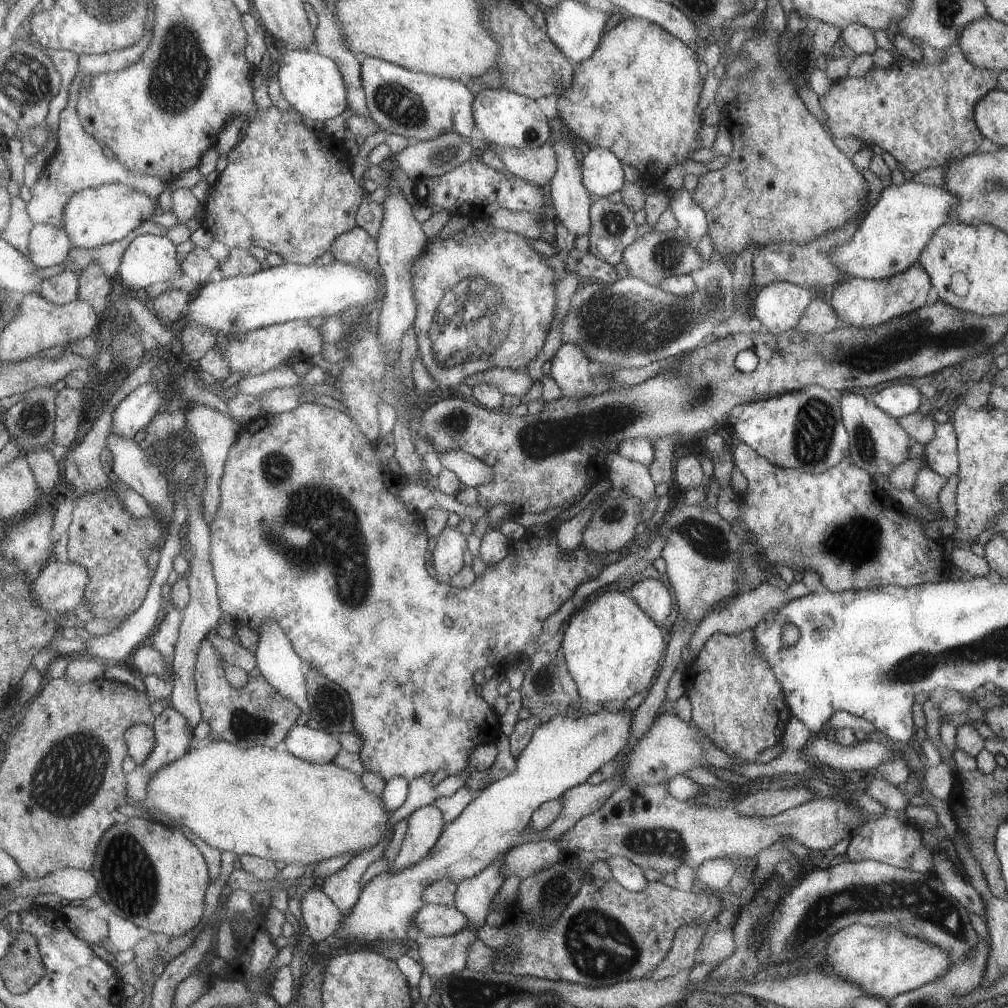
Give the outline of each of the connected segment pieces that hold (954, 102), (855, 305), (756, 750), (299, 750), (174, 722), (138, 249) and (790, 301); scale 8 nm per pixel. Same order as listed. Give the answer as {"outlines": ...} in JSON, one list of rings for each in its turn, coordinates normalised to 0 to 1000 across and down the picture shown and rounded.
{"outlines":[[[[947,41],[934,52],[936,60],[932,63],[920,63],[916,60],[907,62],[892,54],[880,67],[866,63],[858,75],[825,82],[824,87],[812,97],[826,138],[844,134],[854,142],[866,143],[905,172],[914,167],[939,166],[941,159],[955,158],[957,153],[966,152],[976,139],[966,121],[966,106],[977,93],[989,88],[990,72],[963,63]]],[[[908,258],[897,270],[890,270],[882,277],[852,277],[843,275],[829,284],[824,290],[822,303],[826,306],[830,317],[837,323],[869,323],[886,316],[909,309],[917,304],[922,288],[922,274],[914,266],[912,258]]],[[[747,623],[731,631],[705,629],[680,663],[678,687],[686,698],[685,716],[715,746],[748,757],[752,748],[775,732],[783,704],[770,669],[747,645]]],[[[313,718],[296,719],[287,726],[278,743],[309,757],[327,758],[338,746],[338,736],[325,725],[316,724]]],[[[170,698],[156,711],[152,720],[156,740],[143,758],[148,773],[152,772],[160,762],[179,754],[189,743],[193,723],[189,722],[188,714]]],[[[138,234],[126,246],[126,250],[122,254],[122,260],[120,260],[120,266],[118,266],[120,277],[134,288],[145,288],[148,283],[155,280],[164,280],[168,284],[181,281],[184,279],[182,264],[180,264],[182,257],[176,254],[176,250],[178,251],[177,243],[166,234]]],[[[782,279],[761,282],[750,287],[745,313],[755,320],[756,326],[772,333],[791,322],[809,293],[809,289]]]]}

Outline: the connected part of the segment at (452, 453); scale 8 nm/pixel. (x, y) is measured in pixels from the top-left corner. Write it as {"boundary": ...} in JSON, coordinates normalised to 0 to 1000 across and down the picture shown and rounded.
{"boundary":[[[455,444],[434,448],[434,454],[438,463],[452,470],[457,481],[476,482],[483,480],[489,474],[489,468],[477,456],[466,452]]]}

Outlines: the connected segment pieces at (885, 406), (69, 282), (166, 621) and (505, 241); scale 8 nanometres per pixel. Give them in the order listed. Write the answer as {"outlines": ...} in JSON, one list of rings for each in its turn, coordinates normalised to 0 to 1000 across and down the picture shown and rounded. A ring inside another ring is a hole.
{"outlines":[[[[886,381],[864,393],[865,401],[876,407],[881,413],[892,416],[908,410],[914,402],[913,387],[902,381]]],[[[64,267],[57,274],[44,278],[40,292],[45,294],[48,300],[57,303],[73,300],[77,298],[79,274],[74,268]]],[[[174,602],[167,607],[147,637],[170,658],[174,655],[174,645],[178,641],[176,637],[178,637],[178,625],[182,618],[183,606]]],[[[476,224],[475,229],[467,234],[461,234],[461,230],[453,230],[441,238],[432,234],[426,240],[426,246],[422,246],[422,250],[418,254],[414,254],[414,258],[410,258],[410,275],[412,299],[414,300],[413,315],[409,321],[413,329],[413,339],[419,360],[421,361],[426,373],[436,381],[437,386],[452,385],[459,377],[469,373],[469,371],[477,370],[487,365],[509,365],[509,367],[521,367],[523,359],[531,355],[531,351],[537,347],[543,325],[549,317],[551,312],[551,282],[549,278],[553,276],[551,270],[543,264],[543,260],[525,246],[523,238],[513,234],[511,230],[501,230],[501,228],[487,228],[485,232],[479,229]]]]}

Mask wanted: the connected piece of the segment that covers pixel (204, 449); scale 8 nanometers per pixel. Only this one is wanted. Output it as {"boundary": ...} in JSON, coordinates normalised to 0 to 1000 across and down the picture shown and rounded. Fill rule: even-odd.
{"boundary":[[[195,400],[186,405],[184,415],[186,423],[191,431],[191,440],[195,450],[198,451],[202,459],[204,483],[201,488],[201,502],[203,502],[203,516],[209,521],[219,501],[219,474],[223,470],[223,462],[225,461],[229,444],[237,437],[242,423],[238,423],[227,411],[221,411],[221,409],[217,409],[217,407],[200,400]]]}

